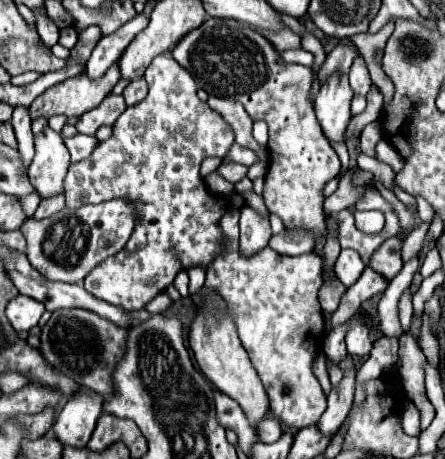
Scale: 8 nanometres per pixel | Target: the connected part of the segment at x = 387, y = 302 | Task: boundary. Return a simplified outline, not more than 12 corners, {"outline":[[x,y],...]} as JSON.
{"outline":[[412,259],[388,283],[378,303],[380,330],[403,333],[398,301],[412,285],[418,259]]}

